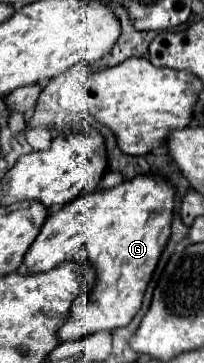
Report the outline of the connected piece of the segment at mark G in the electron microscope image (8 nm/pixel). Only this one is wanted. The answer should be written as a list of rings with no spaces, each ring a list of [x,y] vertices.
[[[136,176],[128,182],[118,184],[112,190],[94,190],[90,194],[78,196],[70,204],[62,206],[56,214],[50,214],[28,248],[22,266],[28,274],[48,272],[60,264],[68,262],[88,262],[94,268],[94,286],[88,294],[82,294],[80,300],[74,302],[72,314],[68,322],[58,330],[60,342],[80,340],[88,334],[96,332],[112,332],[116,328],[124,328],[130,324],[134,314],[142,306],[144,290],[150,282],[150,276],[158,264],[158,258],[170,238],[170,222],[172,222],[172,208],[174,208],[174,188],[164,178],[156,176]]]

